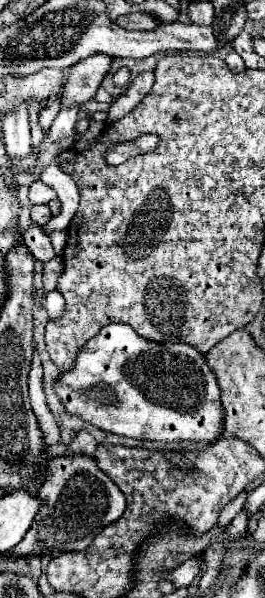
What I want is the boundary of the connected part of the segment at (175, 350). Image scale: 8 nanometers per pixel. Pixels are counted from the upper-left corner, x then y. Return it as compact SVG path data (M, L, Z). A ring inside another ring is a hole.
M106 325L106 327L102 327L102 331L98 331L98 335L94 335L86 343L86 347L80 351L74 369L62 373L62 377L56 381L54 389L56 389L58 397L64 401L66 411L70 415L80 415L82 419L86 419L88 423L96 425L98 429L110 431L110 433L116 433L116 435L122 435L122 437L148 439L148 441L206 441L206 443L214 443L214 441L218 441L218 435L220 435L220 423L222 423L220 389L218 389L214 373L206 365L204 353L200 353L196 347L192 347L188 343L174 343L172 345L172 343L154 343L154 341L148 341L148 339L136 335L130 325Z

